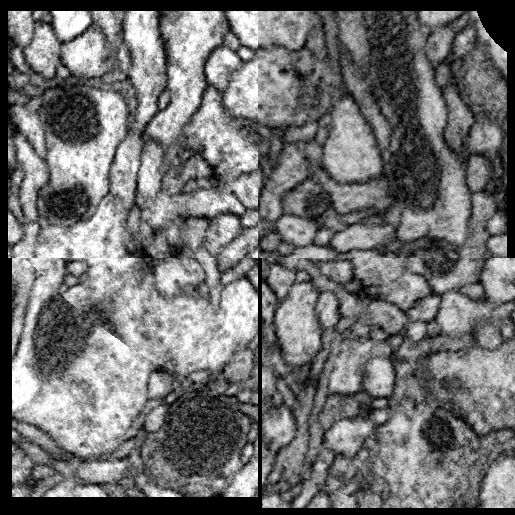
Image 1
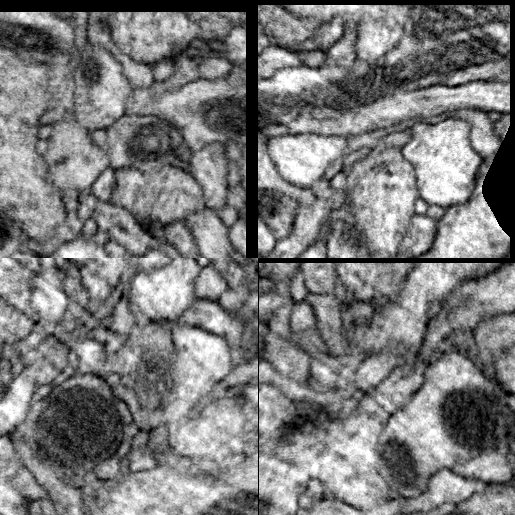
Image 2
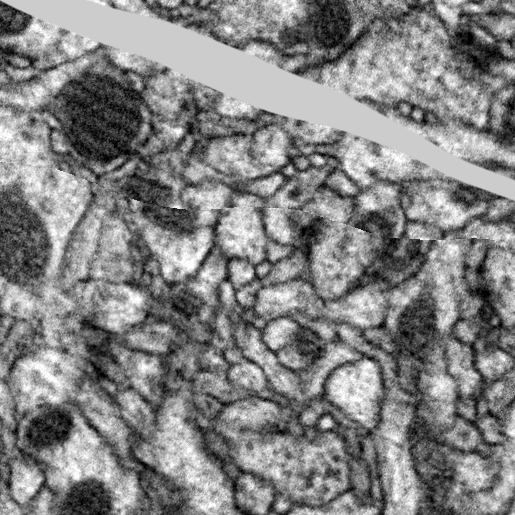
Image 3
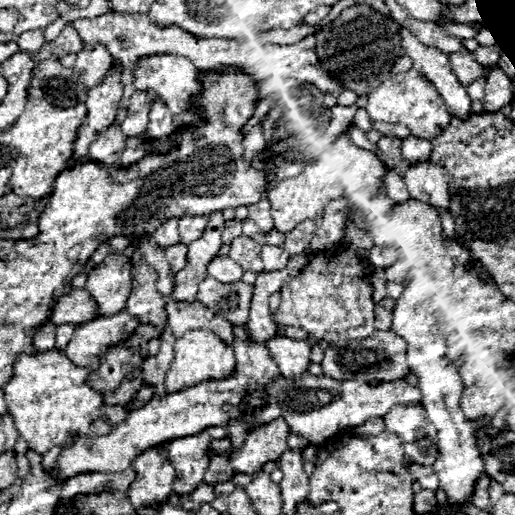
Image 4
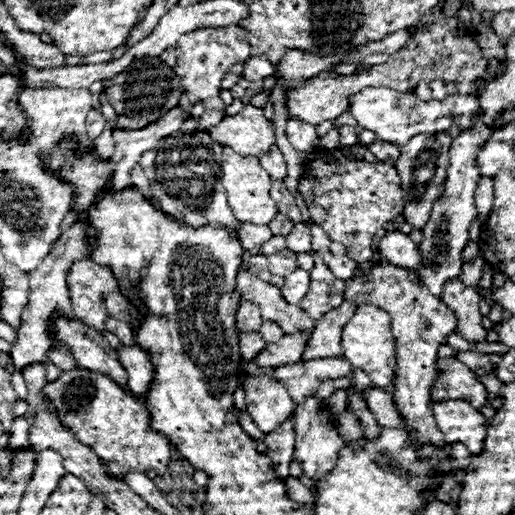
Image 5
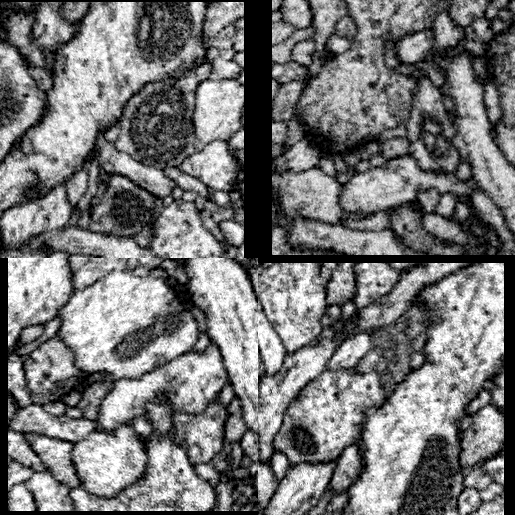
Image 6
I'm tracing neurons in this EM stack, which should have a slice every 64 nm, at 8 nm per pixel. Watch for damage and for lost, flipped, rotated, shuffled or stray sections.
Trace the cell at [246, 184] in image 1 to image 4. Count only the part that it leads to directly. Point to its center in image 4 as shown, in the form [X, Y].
[175, 255]

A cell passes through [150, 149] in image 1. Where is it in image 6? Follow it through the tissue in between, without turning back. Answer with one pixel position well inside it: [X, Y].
[349, 469]

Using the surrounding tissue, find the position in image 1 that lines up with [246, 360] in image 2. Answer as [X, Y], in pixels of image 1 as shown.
[220, 269]

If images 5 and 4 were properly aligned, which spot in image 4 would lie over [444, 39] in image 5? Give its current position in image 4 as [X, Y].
[494, 329]

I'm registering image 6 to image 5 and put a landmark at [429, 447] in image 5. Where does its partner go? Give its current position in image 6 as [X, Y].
[173, 355]

